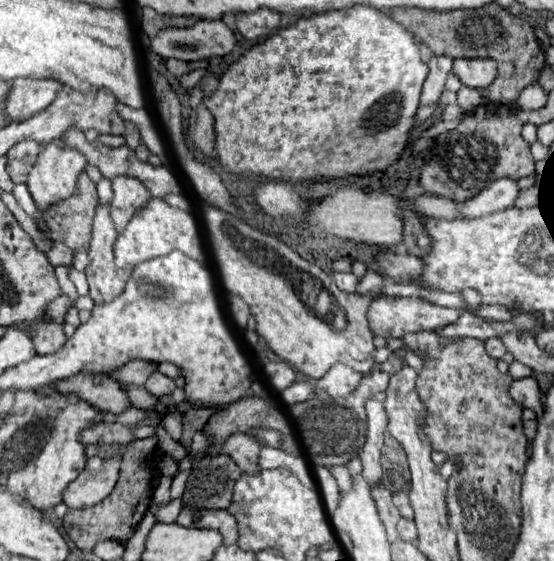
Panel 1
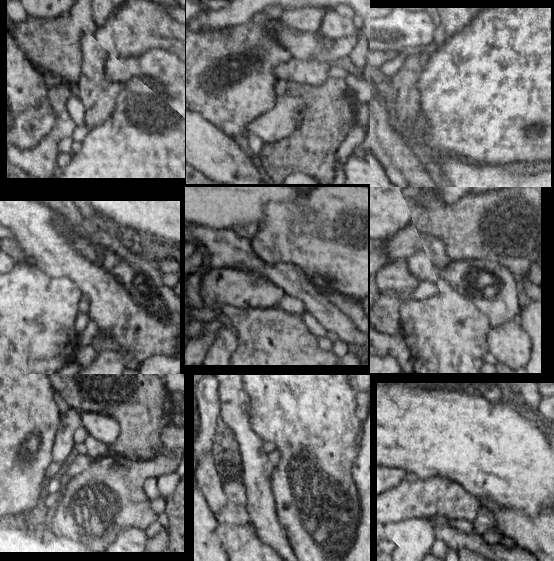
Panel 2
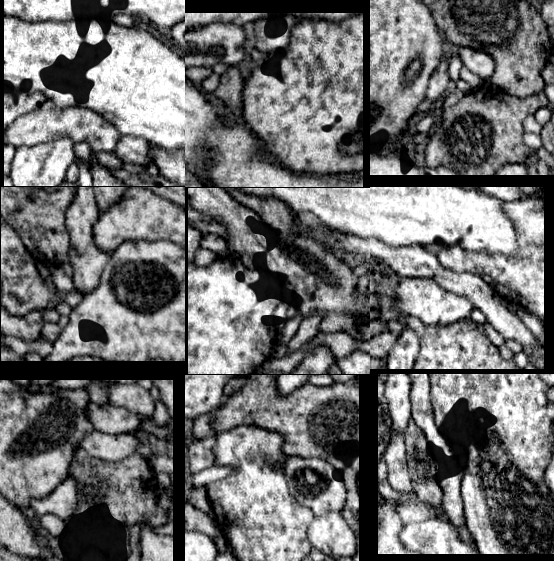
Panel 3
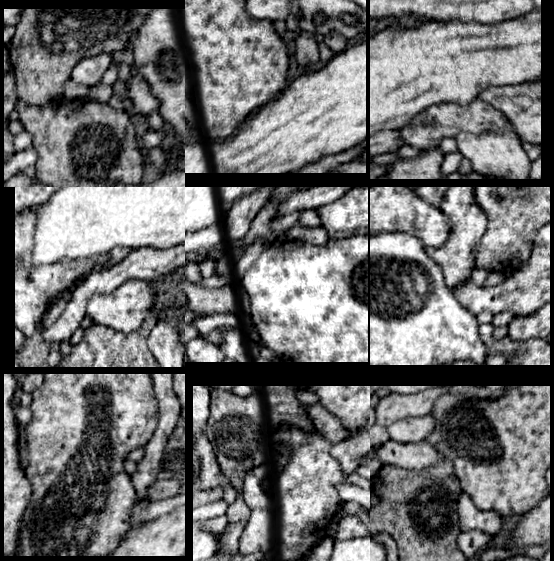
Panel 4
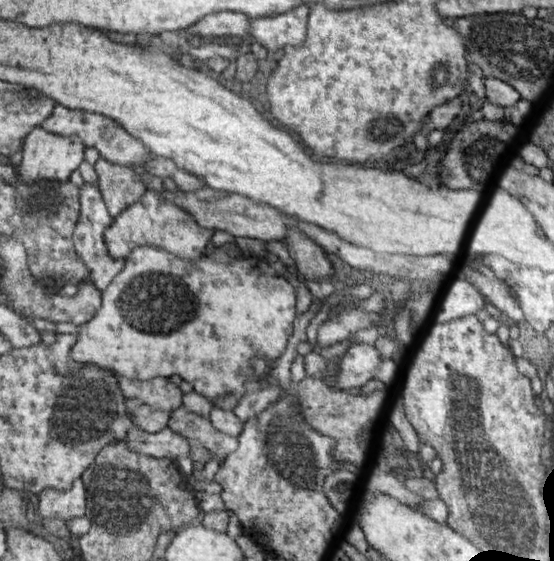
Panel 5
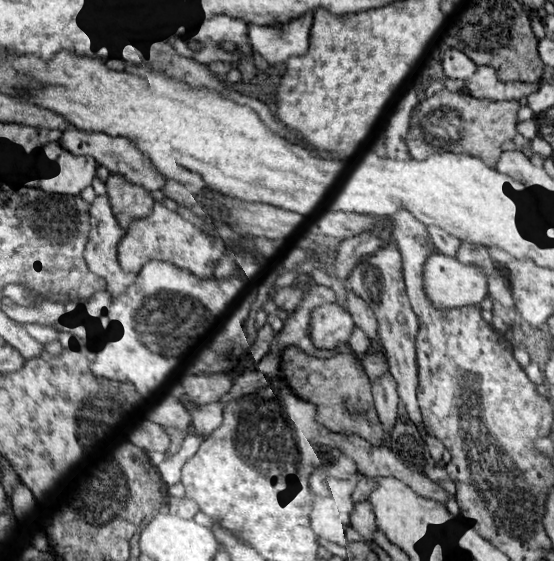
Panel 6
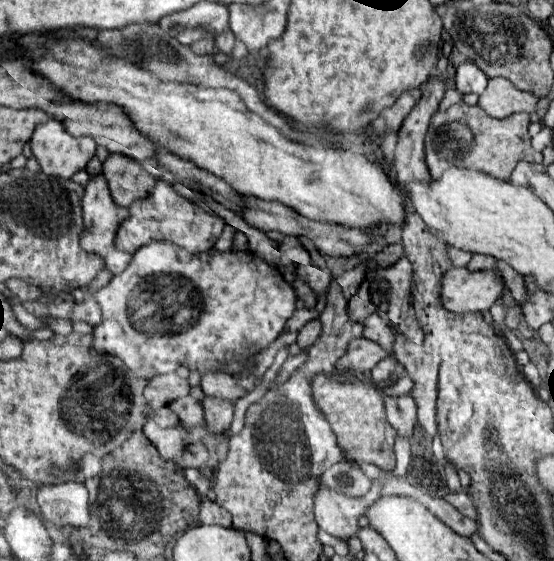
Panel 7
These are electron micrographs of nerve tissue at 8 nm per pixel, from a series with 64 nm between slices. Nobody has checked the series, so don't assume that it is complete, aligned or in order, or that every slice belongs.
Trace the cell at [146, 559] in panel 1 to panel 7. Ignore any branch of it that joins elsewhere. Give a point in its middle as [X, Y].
[215, 553]

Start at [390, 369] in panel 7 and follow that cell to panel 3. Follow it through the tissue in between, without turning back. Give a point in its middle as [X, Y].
[360, 366]

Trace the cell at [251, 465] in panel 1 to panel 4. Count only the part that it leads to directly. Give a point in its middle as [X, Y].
[347, 453]

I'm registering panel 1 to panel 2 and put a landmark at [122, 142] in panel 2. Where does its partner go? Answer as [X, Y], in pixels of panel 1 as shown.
[131, 316]

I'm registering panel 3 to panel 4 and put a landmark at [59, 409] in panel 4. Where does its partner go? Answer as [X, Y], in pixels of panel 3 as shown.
[522, 398]

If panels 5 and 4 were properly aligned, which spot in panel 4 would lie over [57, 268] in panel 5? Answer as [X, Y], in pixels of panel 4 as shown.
[502, 254]

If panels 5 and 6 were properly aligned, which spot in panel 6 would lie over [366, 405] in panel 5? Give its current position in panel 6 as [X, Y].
[334, 370]

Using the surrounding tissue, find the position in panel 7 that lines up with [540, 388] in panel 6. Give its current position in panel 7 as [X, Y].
[539, 392]

